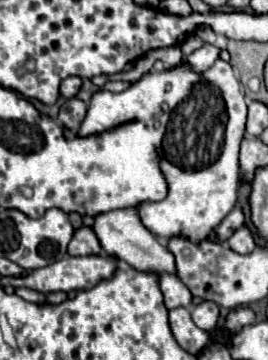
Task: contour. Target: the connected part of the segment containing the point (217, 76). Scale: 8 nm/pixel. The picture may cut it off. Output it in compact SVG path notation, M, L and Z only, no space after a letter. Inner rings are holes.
M216 60L210 70L200 76L192 76L192 70L184 66L174 66L162 72L144 74L136 84L132 84L124 92L108 92L100 90L92 96L88 114L78 130L78 134L92 136L106 130L114 130L126 122L140 120L146 124L148 132L152 134L154 150L160 156L160 170L168 182L168 194L160 202L142 202L138 204L138 216L142 224L156 236L170 240L170 238L188 238L190 242L206 240L214 228L226 218L226 214L234 208L238 198L238 150L244 138L244 124L246 124L246 102L244 90L234 76L234 70L228 62ZM160 104L168 104L168 112L160 112Z

